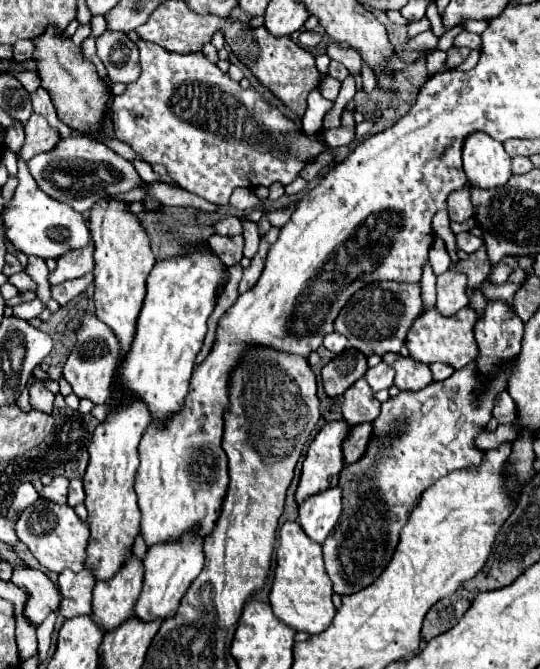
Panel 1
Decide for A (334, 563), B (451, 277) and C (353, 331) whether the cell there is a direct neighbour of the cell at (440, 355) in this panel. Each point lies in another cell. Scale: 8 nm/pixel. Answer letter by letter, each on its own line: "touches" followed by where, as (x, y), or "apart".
A: touches (465, 365)
B: touches (449, 315)
C: touches (409, 328)

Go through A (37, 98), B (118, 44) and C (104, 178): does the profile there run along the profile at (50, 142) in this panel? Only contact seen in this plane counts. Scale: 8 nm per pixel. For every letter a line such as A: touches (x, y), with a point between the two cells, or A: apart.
A: touches (48, 123)
B: apart
C: touches (44, 152)

